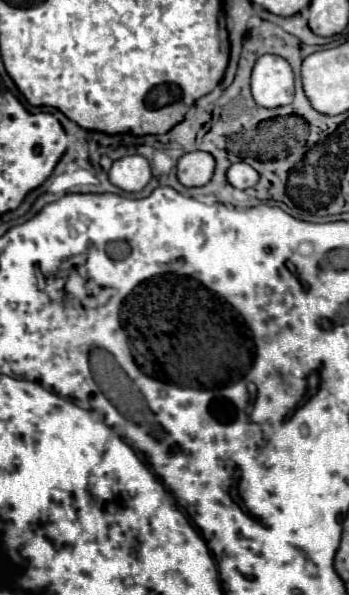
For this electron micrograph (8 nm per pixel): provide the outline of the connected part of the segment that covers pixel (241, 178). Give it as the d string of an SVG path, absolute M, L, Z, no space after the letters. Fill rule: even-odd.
M242 161L242 163L234 163L228 167L226 179L236 189L250 189L258 181L258 173L254 173L254 169Z

